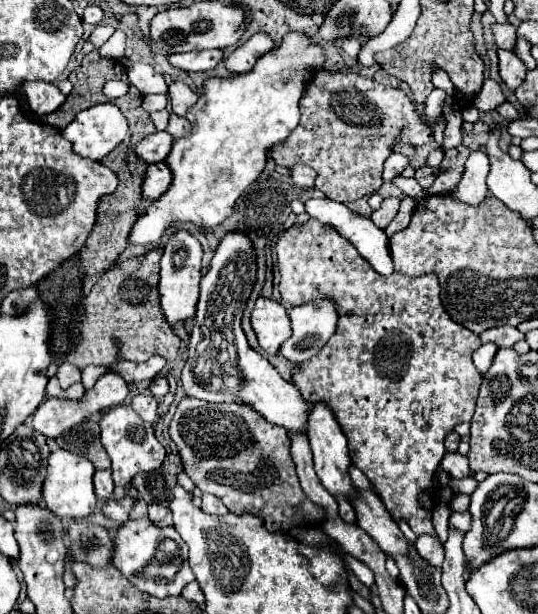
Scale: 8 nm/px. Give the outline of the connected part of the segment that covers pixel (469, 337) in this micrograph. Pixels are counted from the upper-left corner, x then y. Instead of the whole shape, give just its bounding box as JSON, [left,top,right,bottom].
[276,219,482,535]

